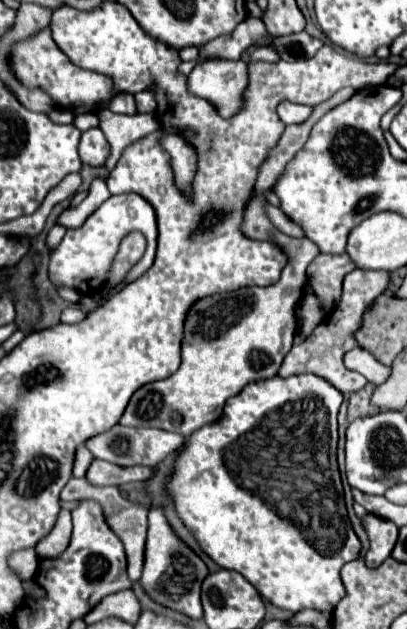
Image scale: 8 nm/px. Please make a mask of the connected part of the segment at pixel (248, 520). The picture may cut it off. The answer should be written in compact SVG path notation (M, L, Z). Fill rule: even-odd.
M298 374L290 378L272 376L270 380L254 380L254 384L248 384L238 396L232 396L226 402L220 420L202 426L188 438L184 450L174 464L174 474L168 480L168 492L174 498L174 506L184 524L194 532L202 550L220 568L240 572L250 584L254 584L254 588L258 588L258 592L266 600L290 612L298 612L304 608L320 612L334 610L346 594L340 580L340 568L346 562L356 560L360 554L360 540L352 532L346 514L342 482L336 464L336 414L342 400L342 392L328 384L328 380L322 380L314 374ZM228 442L240 442L240 446L232 450L228 458L228 468L232 476L226 468ZM280 482L296 484L296 490L300 494L306 494L300 500L300 506L294 508L294 514L300 522L296 524L298 528L288 518L280 518L268 504L258 500L258 496L264 496L270 490L280 490Z

